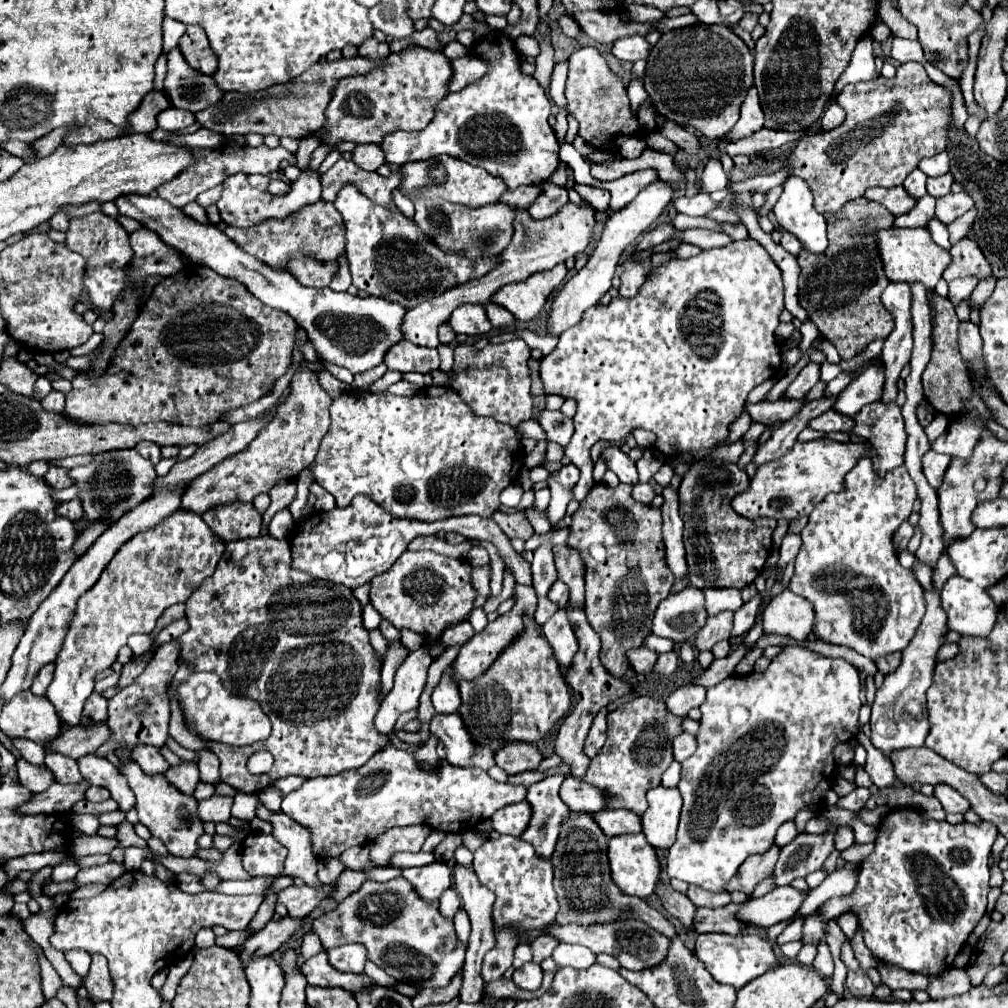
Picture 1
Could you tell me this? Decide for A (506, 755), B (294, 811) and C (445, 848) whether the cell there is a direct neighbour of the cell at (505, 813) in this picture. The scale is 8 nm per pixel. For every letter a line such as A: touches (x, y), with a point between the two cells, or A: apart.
A: apart
B: touches (506, 805)
C: apart

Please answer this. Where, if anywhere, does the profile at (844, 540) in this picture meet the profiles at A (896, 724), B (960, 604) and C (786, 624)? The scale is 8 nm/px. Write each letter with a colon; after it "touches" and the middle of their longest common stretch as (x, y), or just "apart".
A: touches (920, 622)
B: apart
C: touches (810, 601)

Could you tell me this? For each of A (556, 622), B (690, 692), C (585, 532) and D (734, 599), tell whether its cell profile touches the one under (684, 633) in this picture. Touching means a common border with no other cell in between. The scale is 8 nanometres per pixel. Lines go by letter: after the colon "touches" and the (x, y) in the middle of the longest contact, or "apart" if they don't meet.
A: apart
B: apart
C: touches (655, 611)
D: touches (703, 602)

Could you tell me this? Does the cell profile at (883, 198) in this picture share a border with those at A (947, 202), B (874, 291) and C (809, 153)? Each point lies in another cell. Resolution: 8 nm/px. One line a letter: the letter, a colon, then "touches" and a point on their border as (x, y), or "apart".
A: apart
B: touches (881, 204)
C: touches (881, 186)

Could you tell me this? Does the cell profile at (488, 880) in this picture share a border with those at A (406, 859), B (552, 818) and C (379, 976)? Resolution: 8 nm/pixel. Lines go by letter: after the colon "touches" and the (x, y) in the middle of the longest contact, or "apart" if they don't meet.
A: apart
B: touches (534, 847)
C: apart

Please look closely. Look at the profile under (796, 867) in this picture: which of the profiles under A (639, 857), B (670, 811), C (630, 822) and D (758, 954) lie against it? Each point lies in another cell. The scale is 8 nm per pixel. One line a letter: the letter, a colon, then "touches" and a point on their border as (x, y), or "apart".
A: apart
B: apart
C: apart
D: apart

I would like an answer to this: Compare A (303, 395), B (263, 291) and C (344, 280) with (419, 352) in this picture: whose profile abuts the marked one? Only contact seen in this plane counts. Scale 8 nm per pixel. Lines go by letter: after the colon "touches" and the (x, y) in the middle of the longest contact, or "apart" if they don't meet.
A: apart
B: touches (391, 347)
C: apart

